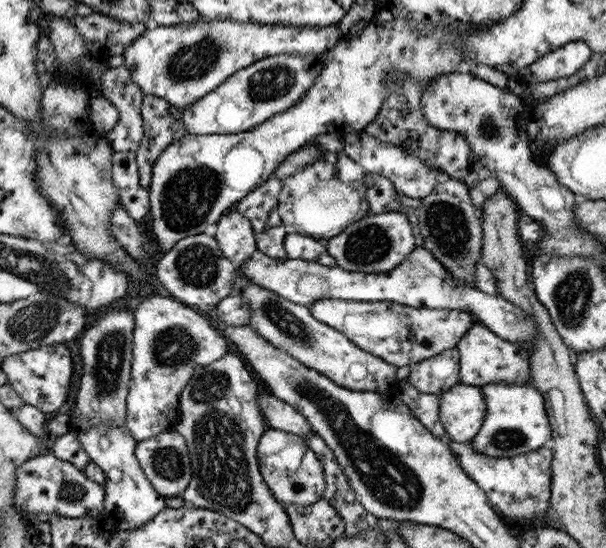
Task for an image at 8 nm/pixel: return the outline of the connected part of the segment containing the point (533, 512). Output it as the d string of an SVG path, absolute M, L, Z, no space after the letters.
M445 438L445 444L459 460L459 466L465 470L465 474L481 488L489 504L505 521L510 520L514 523L541 518L548 511L552 459L548 443L535 451L501 459L477 453L469 443L455 443Z

